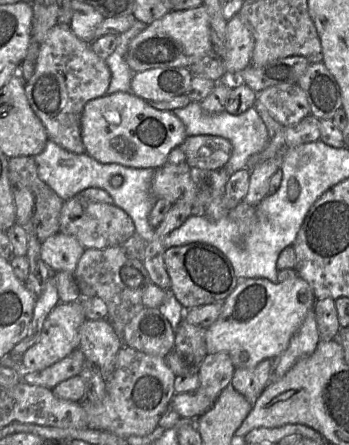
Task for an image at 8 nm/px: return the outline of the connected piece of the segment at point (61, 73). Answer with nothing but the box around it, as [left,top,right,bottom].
[24,24,111,154]

